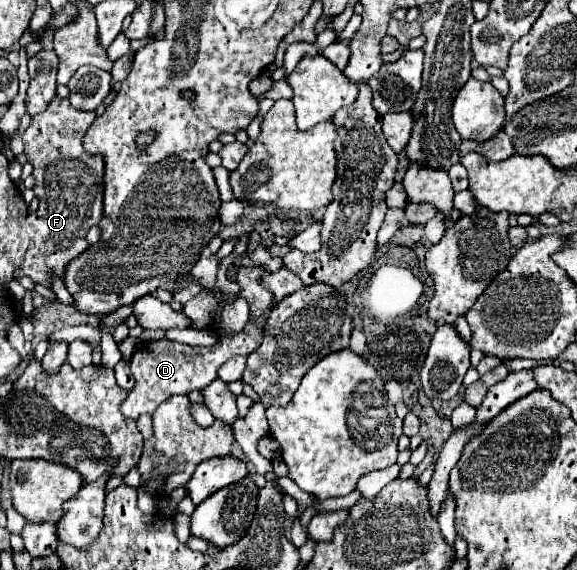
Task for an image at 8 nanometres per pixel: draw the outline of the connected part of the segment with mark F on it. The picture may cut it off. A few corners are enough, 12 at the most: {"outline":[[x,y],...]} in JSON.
{"outline":[[55,98],[23,134],[37,212],[23,274],[45,288],[89,248],[95,112]]}

